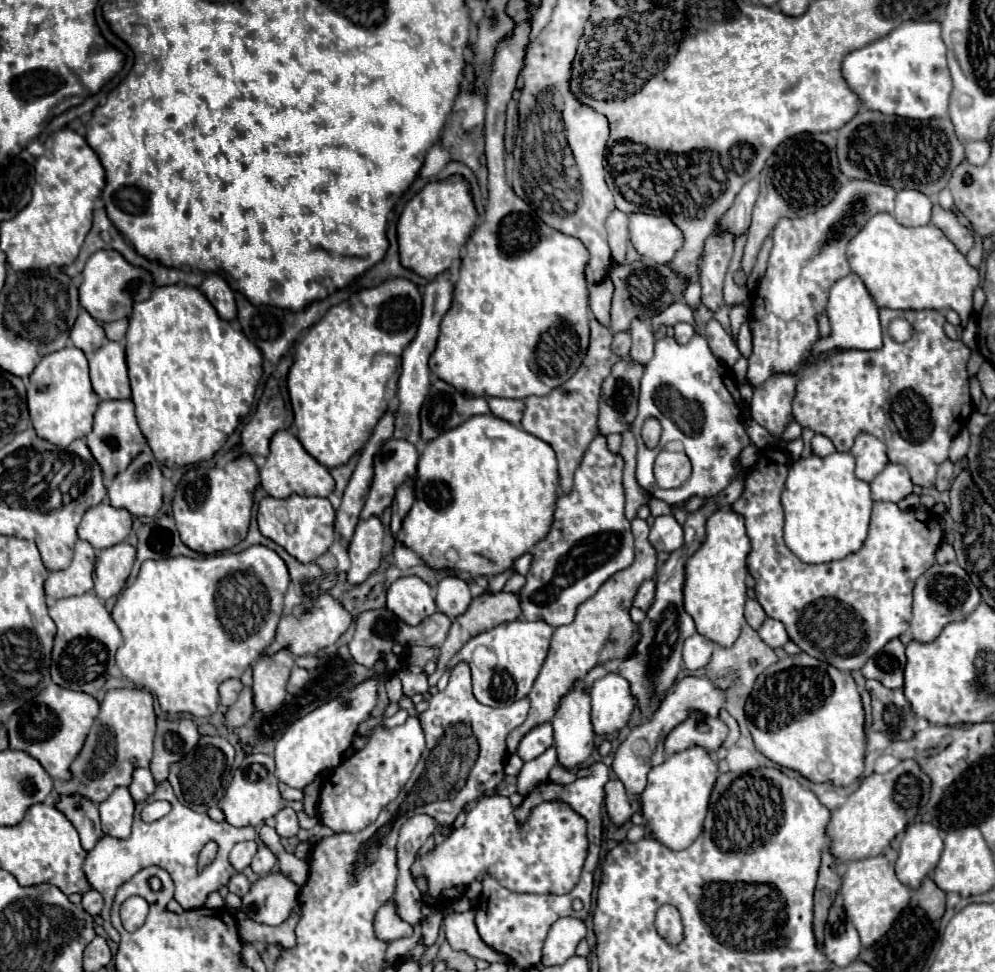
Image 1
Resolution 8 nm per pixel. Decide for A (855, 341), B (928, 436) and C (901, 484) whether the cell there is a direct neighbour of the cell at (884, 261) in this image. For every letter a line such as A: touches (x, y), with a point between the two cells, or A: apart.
A: touches (867, 288)
B: touches (910, 309)
C: apart

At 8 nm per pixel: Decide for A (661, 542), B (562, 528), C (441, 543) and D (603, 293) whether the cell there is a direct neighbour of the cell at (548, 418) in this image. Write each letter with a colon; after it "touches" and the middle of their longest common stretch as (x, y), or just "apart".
A: apart
B: touches (577, 467)
C: touches (549, 446)
D: touches (599, 321)

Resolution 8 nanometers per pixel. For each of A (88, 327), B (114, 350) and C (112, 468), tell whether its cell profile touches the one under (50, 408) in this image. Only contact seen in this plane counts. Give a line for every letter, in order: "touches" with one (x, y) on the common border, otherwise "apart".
A: touches (79, 349)
B: touches (90, 380)
C: touches (93, 419)

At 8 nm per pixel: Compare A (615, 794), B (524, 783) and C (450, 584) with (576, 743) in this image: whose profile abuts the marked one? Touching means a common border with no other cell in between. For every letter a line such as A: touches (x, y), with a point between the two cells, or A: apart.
A: apart
B: touches (556, 754)
C: apart

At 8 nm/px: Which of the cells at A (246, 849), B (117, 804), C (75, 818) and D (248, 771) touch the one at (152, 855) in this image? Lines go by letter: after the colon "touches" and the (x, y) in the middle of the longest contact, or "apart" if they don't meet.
A: touches (231, 849)
B: touches (130, 830)
C: touches (95, 844)
D: touches (240, 826)

